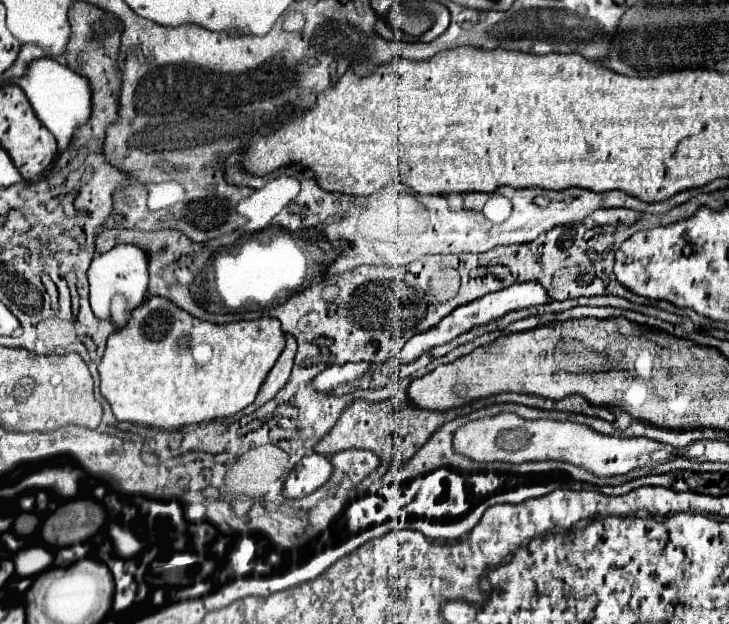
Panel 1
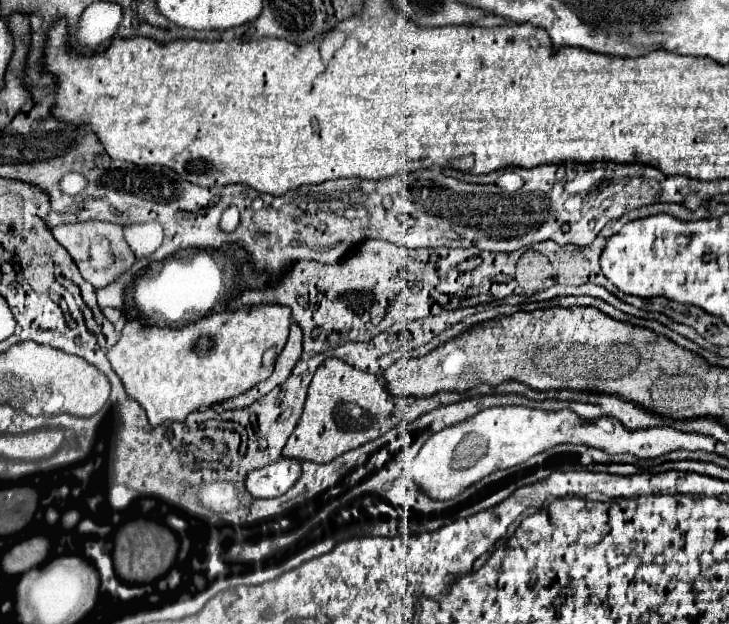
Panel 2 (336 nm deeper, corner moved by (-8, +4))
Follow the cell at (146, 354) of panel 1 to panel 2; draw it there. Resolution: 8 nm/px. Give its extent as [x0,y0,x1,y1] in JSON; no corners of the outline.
[108,304,290,426]

